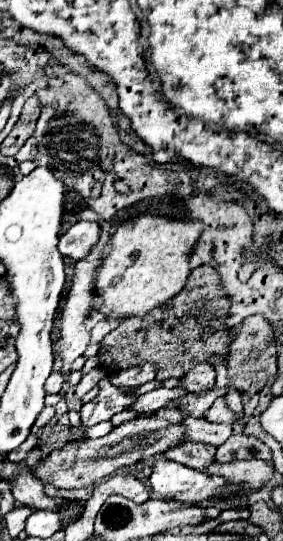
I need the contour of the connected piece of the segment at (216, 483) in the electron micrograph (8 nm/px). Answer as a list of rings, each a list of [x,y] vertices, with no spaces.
[[[156,458],[152,462],[148,486],[156,496],[162,496],[164,500],[178,500],[186,504],[204,502],[212,496],[236,492],[236,486],[230,486],[220,476],[208,476],[202,470],[192,470],[164,458]]]

